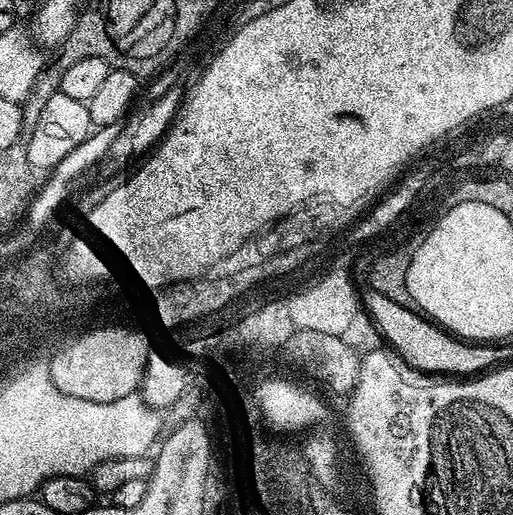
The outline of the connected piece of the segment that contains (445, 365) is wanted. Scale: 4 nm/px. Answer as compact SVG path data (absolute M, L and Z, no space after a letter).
M373 290L368 294L362 300L368 316L379 329L379 335L392 343L389 344L391 351L401 356L410 367L429 374L480 374L497 363L494 350L468 350L444 338L444 324L438 318L432 318L427 310L399 305L394 298L386 298Z

